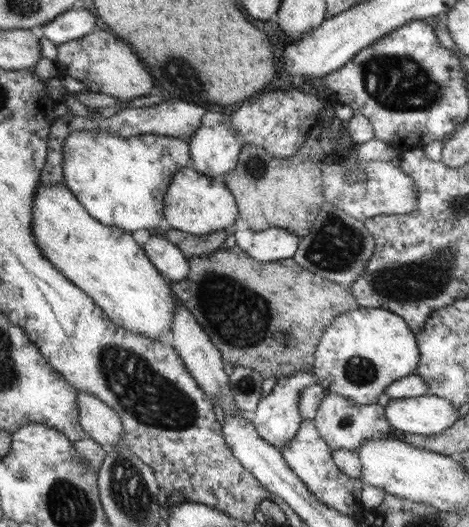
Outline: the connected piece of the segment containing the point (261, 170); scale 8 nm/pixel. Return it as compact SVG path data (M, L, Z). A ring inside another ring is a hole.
M318 136L308 138L289 158L271 156L262 148L243 145L236 167L224 175L225 186L235 197L240 218L246 220L249 230L263 232L267 228L284 228L298 238L305 238L312 229L324 205L322 166L328 154L323 151Z

